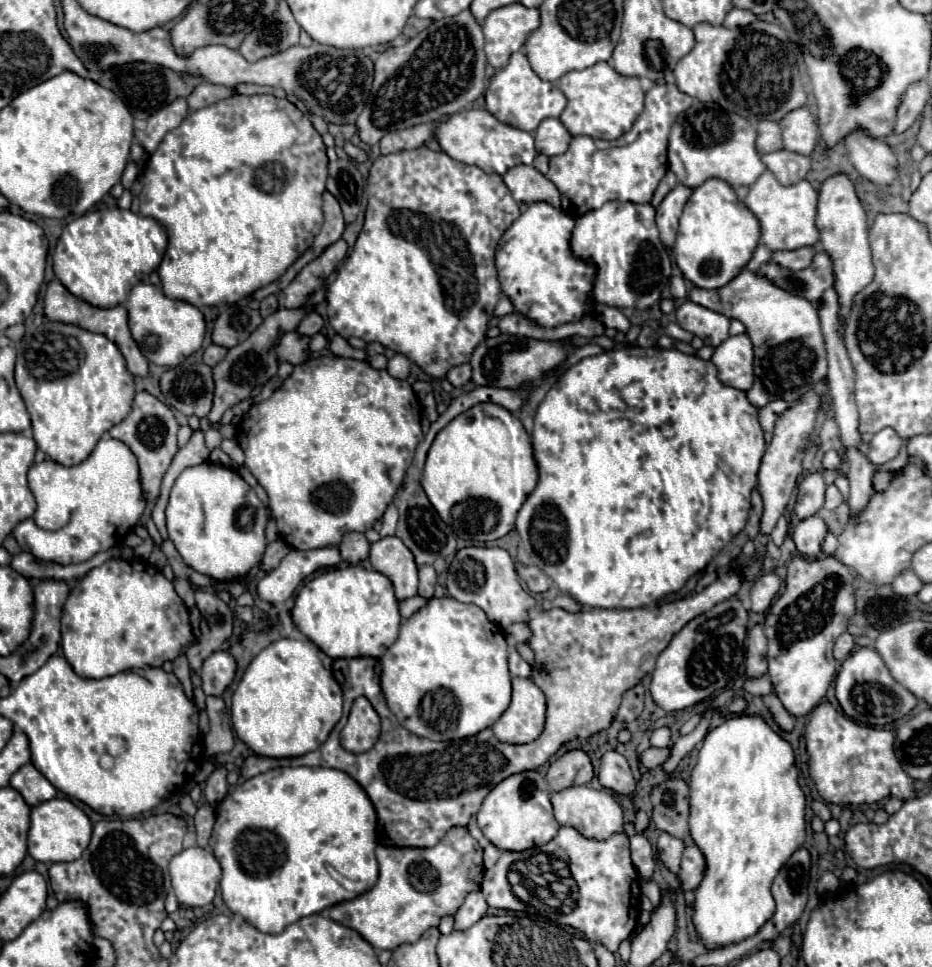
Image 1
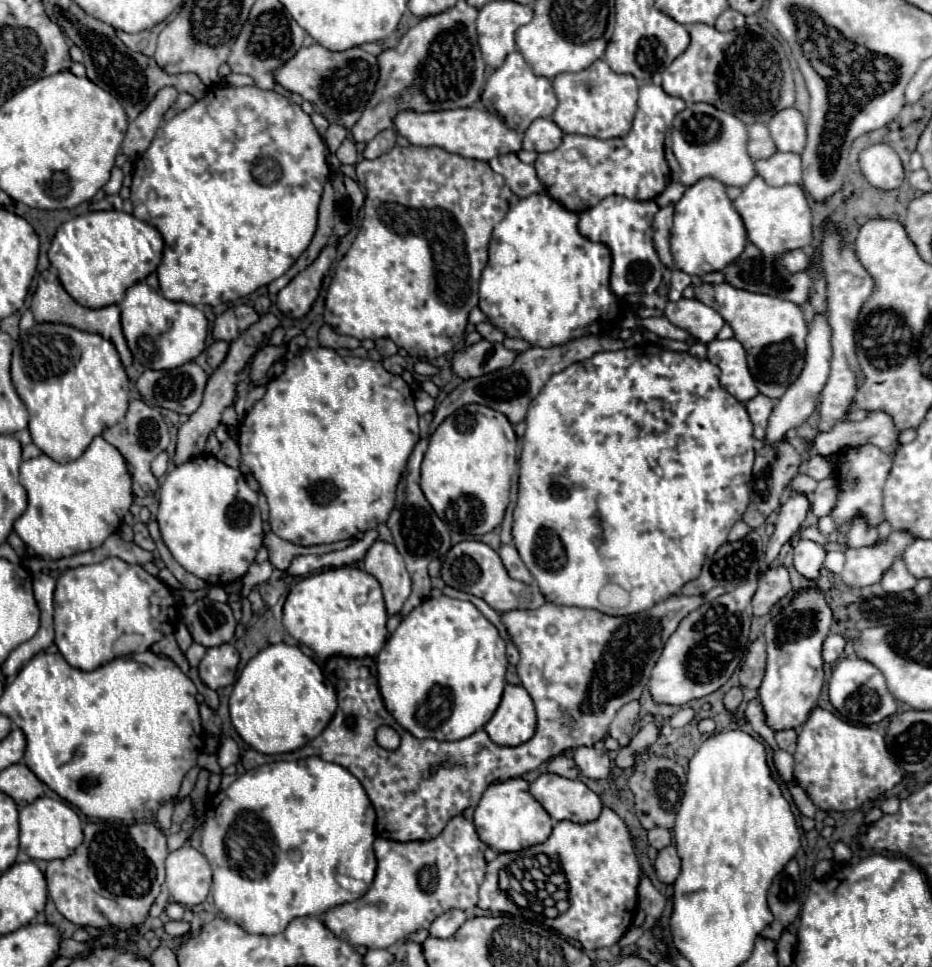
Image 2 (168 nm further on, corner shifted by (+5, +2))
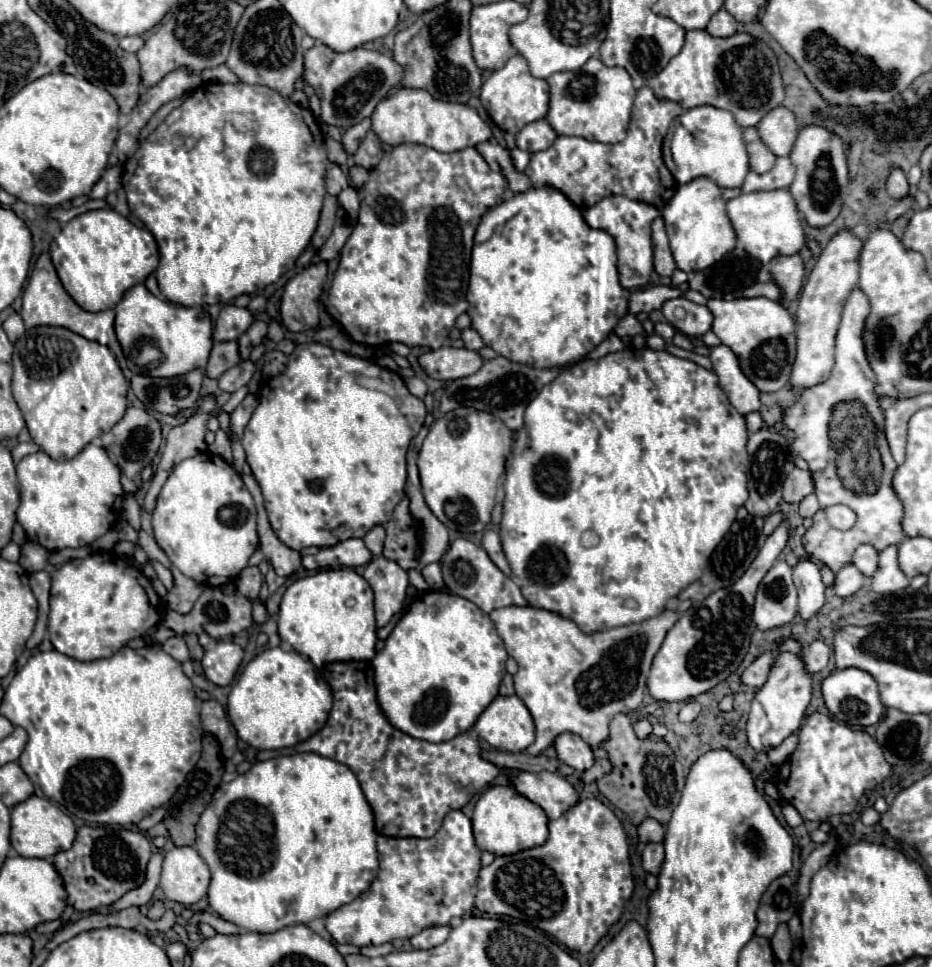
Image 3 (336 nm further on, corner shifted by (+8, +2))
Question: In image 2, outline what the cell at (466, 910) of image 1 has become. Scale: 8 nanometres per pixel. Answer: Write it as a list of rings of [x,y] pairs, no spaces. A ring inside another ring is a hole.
[[[452,909],[452,911],[446,911],[444,915],[440,915],[428,929],[430,937],[438,937],[438,939],[448,939],[452,937],[460,925],[466,921],[466,913],[464,911],[458,911],[458,909]]]

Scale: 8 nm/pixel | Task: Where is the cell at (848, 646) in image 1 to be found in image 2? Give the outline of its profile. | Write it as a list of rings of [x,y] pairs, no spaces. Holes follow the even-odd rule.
[[[828,635],[826,641],[824,641],[824,647],[822,647],[822,659],[824,659],[824,663],[834,663],[840,657],[840,653],[844,651],[844,645],[846,645],[844,637],[840,637],[840,635]]]

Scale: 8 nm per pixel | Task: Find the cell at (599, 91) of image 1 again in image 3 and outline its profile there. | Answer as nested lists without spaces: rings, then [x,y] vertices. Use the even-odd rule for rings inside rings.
[[[591,57],[577,71],[553,73],[547,83],[551,87],[551,103],[545,119],[557,135],[575,135],[601,143],[619,143],[625,139],[635,99],[635,87],[625,69],[607,69],[597,57]]]

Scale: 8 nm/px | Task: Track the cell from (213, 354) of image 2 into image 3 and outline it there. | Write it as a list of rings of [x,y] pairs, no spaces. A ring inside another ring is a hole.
[[[225,341],[225,343],[213,343],[209,361],[207,361],[207,375],[213,379],[219,379],[227,369],[239,363],[239,353],[237,353],[237,341]]]

